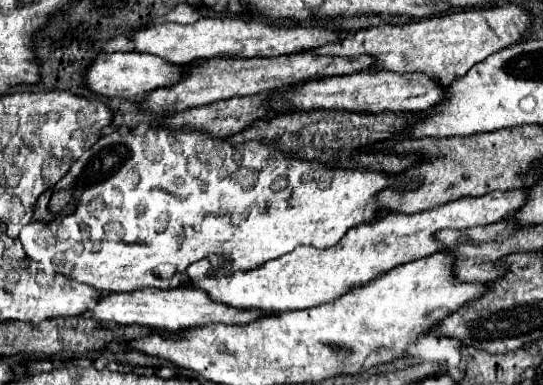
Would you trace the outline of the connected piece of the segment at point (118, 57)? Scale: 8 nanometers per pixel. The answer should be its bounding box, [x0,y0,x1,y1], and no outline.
[85,53,191,99]

